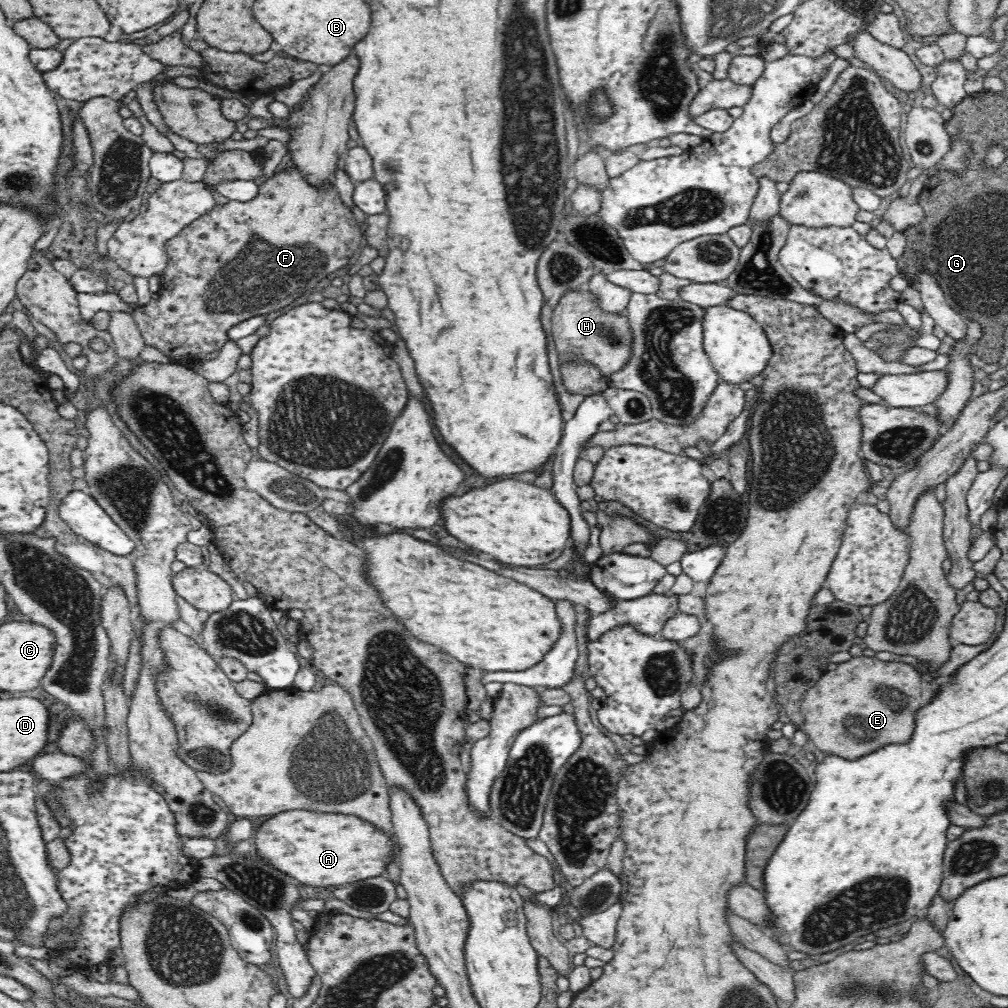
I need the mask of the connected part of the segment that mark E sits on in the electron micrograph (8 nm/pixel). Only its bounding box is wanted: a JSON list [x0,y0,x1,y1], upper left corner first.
[800,655,925,760]

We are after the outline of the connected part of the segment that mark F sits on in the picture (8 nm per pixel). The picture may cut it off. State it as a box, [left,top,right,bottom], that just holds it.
[133,166,364,364]

